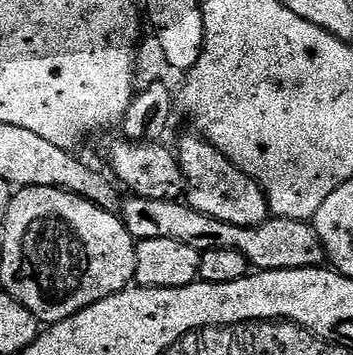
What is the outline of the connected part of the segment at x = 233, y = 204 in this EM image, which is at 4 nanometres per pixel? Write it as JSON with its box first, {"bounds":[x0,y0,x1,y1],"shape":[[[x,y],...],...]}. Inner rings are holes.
{"bounds":[175,136,270,229],"shape":[[[192,136],[183,138],[181,146],[176,146],[175,149],[177,164],[181,166],[181,171],[185,176],[185,193],[187,194],[187,203],[191,208],[211,219],[219,219],[223,223],[229,223],[243,229],[253,229],[256,225],[262,225],[265,221],[270,220],[269,204],[261,186],[256,181],[251,180],[246,173],[236,169],[226,157],[202,140],[200,136]]]}

